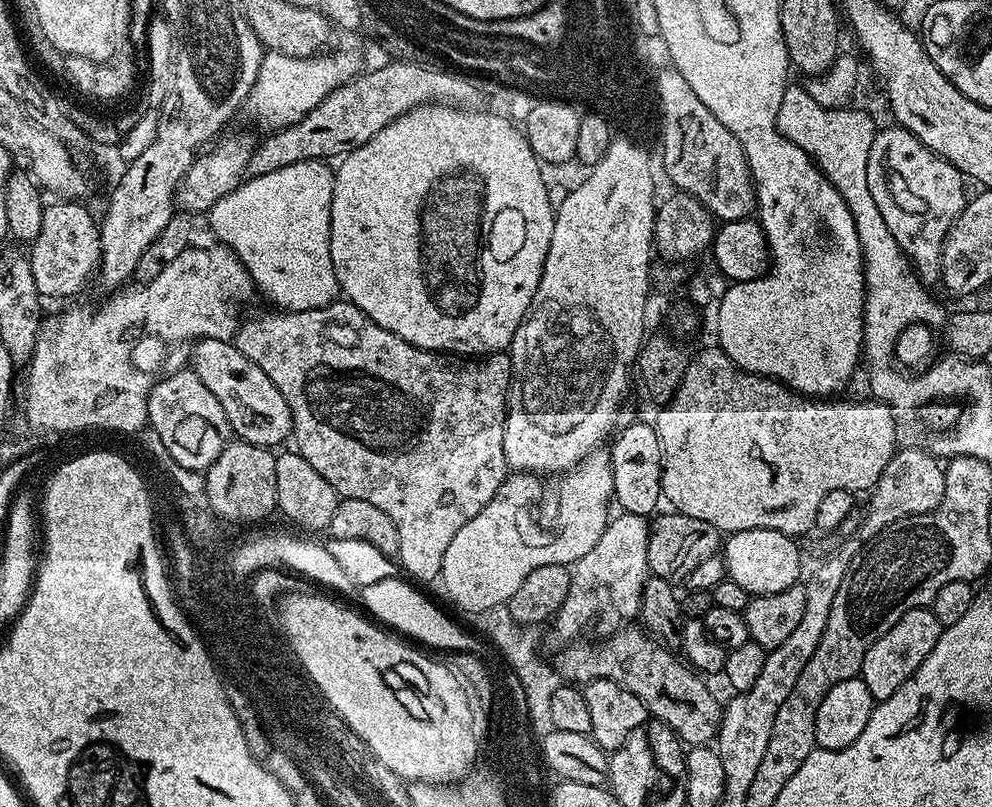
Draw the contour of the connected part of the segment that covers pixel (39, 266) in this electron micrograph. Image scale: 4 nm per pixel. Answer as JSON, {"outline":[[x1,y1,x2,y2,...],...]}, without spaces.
{"outline":[[68,198,63,202,56,202,60,204,49,203,45,207,44,213,42,214,42,230,38,230,38,238,33,240,30,245,30,259,32,262,32,269,34,270,34,283,38,285,41,297,48,298,48,296,76,296,84,287,88,284,88,279,97,275,100,266,100,226,97,217,92,217,86,209,83,208,83,203,77,202,75,199]]}

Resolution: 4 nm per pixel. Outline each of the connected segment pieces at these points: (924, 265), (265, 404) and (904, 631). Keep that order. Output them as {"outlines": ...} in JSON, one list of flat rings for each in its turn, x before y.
{"outlines":[[[899,126,891,127,881,127,870,146,870,158,866,158,866,183,870,186,870,195,874,197,890,234,894,234,894,242,898,242,921,281,931,286,940,280,940,255,944,249,944,239,952,229,952,223,962,214,966,203,966,178,949,160,934,154,914,134]],[[206,338,197,340,190,348,190,368,197,378,218,398,222,410,226,410,228,427,239,439,259,448,275,449,275,444,286,441,292,434,292,415,286,398,270,382,262,366,254,366,242,350,238,350,232,340]],[[931,607,915,608,902,614,902,618,898,618,898,622,894,622,894,626,890,626,890,630,886,630,886,634,882,634,882,638,878,638,870,650,866,650,859,677,866,682,873,701,890,698,890,694,894,694,894,690,898,690,898,686,902,686,902,682,906,682,906,678,910,678,914,670,922,666,922,662,926,662,926,654,934,650,941,631,942,625,938,618,934,618]]]}

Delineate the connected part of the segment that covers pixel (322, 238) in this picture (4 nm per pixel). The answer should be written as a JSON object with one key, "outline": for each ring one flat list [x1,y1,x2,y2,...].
{"outline":[[299,160,294,166,274,170,274,174,245,179,206,213,213,234,220,239,217,241,235,252,252,275,253,285,276,303,273,305,290,312,325,308,340,292,334,262,330,262,330,202,334,194,334,172,328,166,322,160]]}

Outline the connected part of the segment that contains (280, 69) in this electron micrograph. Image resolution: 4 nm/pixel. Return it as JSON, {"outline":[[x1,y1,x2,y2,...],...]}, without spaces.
{"outline":[[334,50,329,56,317,54,306,58,294,58,281,52,265,51,264,61,258,70,258,78,248,94,246,112,261,120,268,130,285,128,298,123,318,102,327,98,334,89,357,75,357,53,344,54]]}

